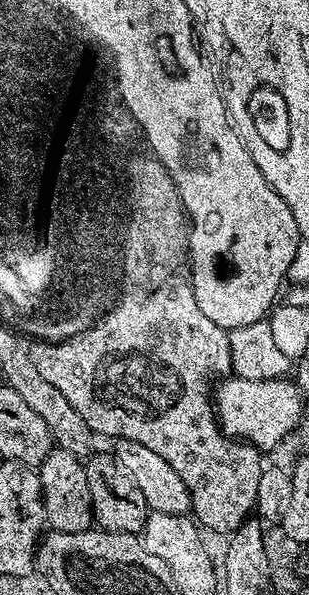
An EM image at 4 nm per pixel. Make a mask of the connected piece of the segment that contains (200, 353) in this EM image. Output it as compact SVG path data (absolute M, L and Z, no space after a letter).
M192 288L163 289L155 297L127 297L111 313L111 319L95 325L91 333L83 333L80 338L35 339L27 345L27 357L37 372L73 403L73 411L96 434L104 433L110 439L124 437L157 451L177 471L191 500L190 512L204 530L231 531L254 510L261 453L254 445L232 439L219 428L207 380L214 373L226 374L232 368L228 332L199 306L196 295Z

